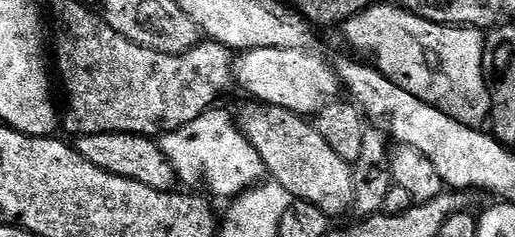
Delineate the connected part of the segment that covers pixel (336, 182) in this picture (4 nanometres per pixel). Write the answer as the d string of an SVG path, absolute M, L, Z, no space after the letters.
M247 100L237 113L237 125L249 144L257 148L257 156L261 156L270 181L281 184L292 199L317 204L317 208L329 216L348 213L352 209L352 163L337 156L304 115L294 114L280 106L265 106L261 102Z

